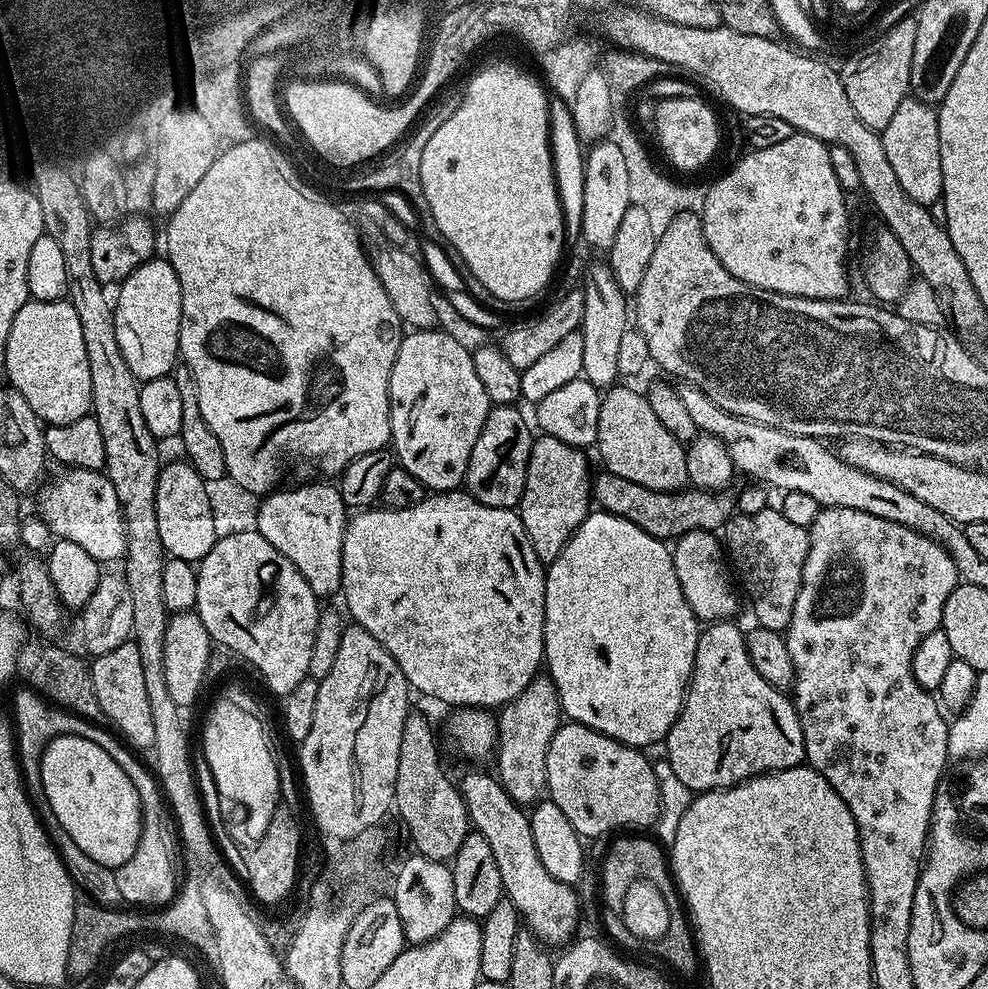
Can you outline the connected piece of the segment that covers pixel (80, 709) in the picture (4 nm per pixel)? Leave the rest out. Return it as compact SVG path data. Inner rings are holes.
M25 643L20 649L20 657L16 659L19 679L24 679L29 689L35 690L45 700L53 703L65 712L72 712L84 720L100 722L104 720L104 711L98 704L94 694L91 667L80 656L59 648L56 644Z

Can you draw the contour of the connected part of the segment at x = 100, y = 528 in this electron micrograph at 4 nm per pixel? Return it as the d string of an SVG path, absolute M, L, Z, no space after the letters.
M70 468L61 473L57 480L50 481L48 485L45 483L39 489L40 519L50 526L53 537L78 542L78 546L82 546L90 558L101 562L123 561L124 551L128 548L128 535L114 482L110 482L103 471Z

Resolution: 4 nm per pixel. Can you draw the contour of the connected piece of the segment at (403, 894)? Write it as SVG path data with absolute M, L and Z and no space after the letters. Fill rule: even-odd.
M412 854L397 870L390 898L398 906L398 918L402 918L404 938L409 945L430 942L442 934L442 930L446 930L446 926L450 926L450 922L458 915L452 869L443 860Z

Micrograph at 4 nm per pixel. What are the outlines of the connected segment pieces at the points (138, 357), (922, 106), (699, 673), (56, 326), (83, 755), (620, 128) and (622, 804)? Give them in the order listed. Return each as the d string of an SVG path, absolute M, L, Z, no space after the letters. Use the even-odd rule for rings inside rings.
M167 258L150 259L134 269L119 288L120 293L114 296L114 330L118 334L118 346L122 350L122 358L126 358L126 366L130 366L141 382L169 375L177 367L180 356L182 322L182 286L178 282L178 274L174 274L174 266Z
M909 94L890 118L890 123L882 129L880 141L886 146L886 158L898 182L902 182L902 190L910 194L914 202L925 206L941 199L942 186L942 154L940 153L940 139L938 138L937 109L933 105L917 100Z
M732 620L709 623L698 638L692 678L684 693L684 705L668 732L666 759L674 766L674 774L690 786L693 794L712 792L716 788L733 788L751 776L765 772L781 772L797 767L804 760L804 735L796 705L781 689L770 686L754 668L748 653L745 629Z
M29 298L28 301L26 301L22 306L22 310L18 310L18 314L14 314L14 326L10 326L10 338L6 342L6 362L2 368L3 371L8 371L7 383L15 388L18 394L22 394L22 398L26 398L26 402L30 402L30 410L34 410L36 417L38 417L38 419L45 425L74 422L78 418L89 415L92 411L90 362L86 358L86 342L82 339L82 326L78 322L78 313L75 312L74 306L68 303L67 299L33 300Z
M56 736L44 748L41 758L42 787L45 790L46 798L50 802L50 808L61 823L62 830L70 834L75 845L83 853L100 862L102 866L117 869L126 862L130 862L134 850L138 850L138 840L142 830L142 814L138 802L138 790L134 790L134 782L98 746L98 742L90 742L85 736Z
M620 114L613 117L613 126L608 138L624 155L625 167L629 174L629 191L632 205L650 215L650 222L653 223L653 231L656 237L665 232L666 226L679 212L696 212L703 209L707 193L702 188L700 190L694 186L682 186L676 182L670 182L662 173L658 172L649 152L628 117L620 116Z
M575 722L561 723L560 729L550 738L550 750L546 750L546 785L547 799L552 800L570 818L581 838L604 836L617 830L648 830L655 825L660 813L660 795L658 778L654 778L653 761L647 760L645 753L629 744L618 742L598 730Z

